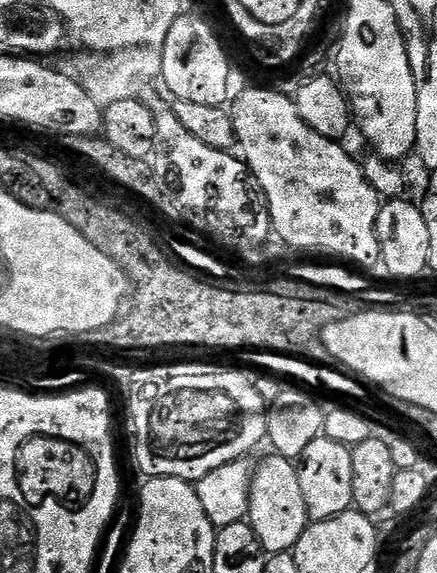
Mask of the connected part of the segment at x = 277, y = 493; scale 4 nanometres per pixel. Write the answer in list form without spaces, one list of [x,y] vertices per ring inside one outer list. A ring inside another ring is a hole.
[[[268,455],[261,465],[255,466],[246,520],[258,535],[265,553],[271,555],[295,550],[310,522],[306,499],[302,496],[302,483],[298,483],[298,468],[289,458]]]

